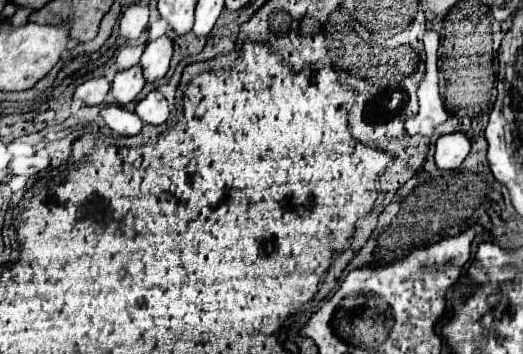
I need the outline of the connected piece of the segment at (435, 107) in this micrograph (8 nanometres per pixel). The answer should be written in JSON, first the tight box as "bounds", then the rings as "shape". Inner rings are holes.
{"bounds":[405,30,447,134],"shape":[[[427,30],[423,34],[423,48],[425,48],[425,78],[419,84],[417,96],[419,96],[419,114],[405,122],[405,130],[409,134],[423,132],[425,126],[437,126],[447,120],[445,106],[439,96],[439,68],[437,68],[437,46],[439,46],[439,34],[433,30]]]}

